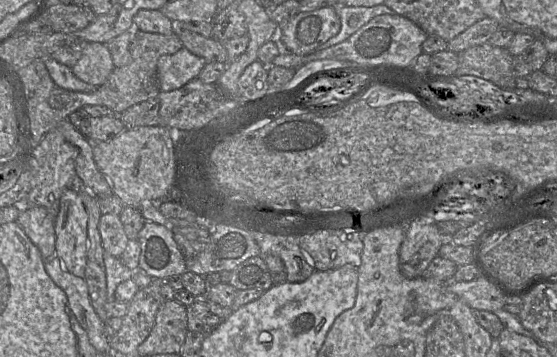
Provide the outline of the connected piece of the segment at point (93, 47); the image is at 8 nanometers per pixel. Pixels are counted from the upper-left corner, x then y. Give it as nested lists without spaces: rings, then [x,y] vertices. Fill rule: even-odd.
[[[99,42],[80,43],[80,50],[81,56],[72,72],[81,81],[99,88],[115,69],[112,55],[106,44]]]

